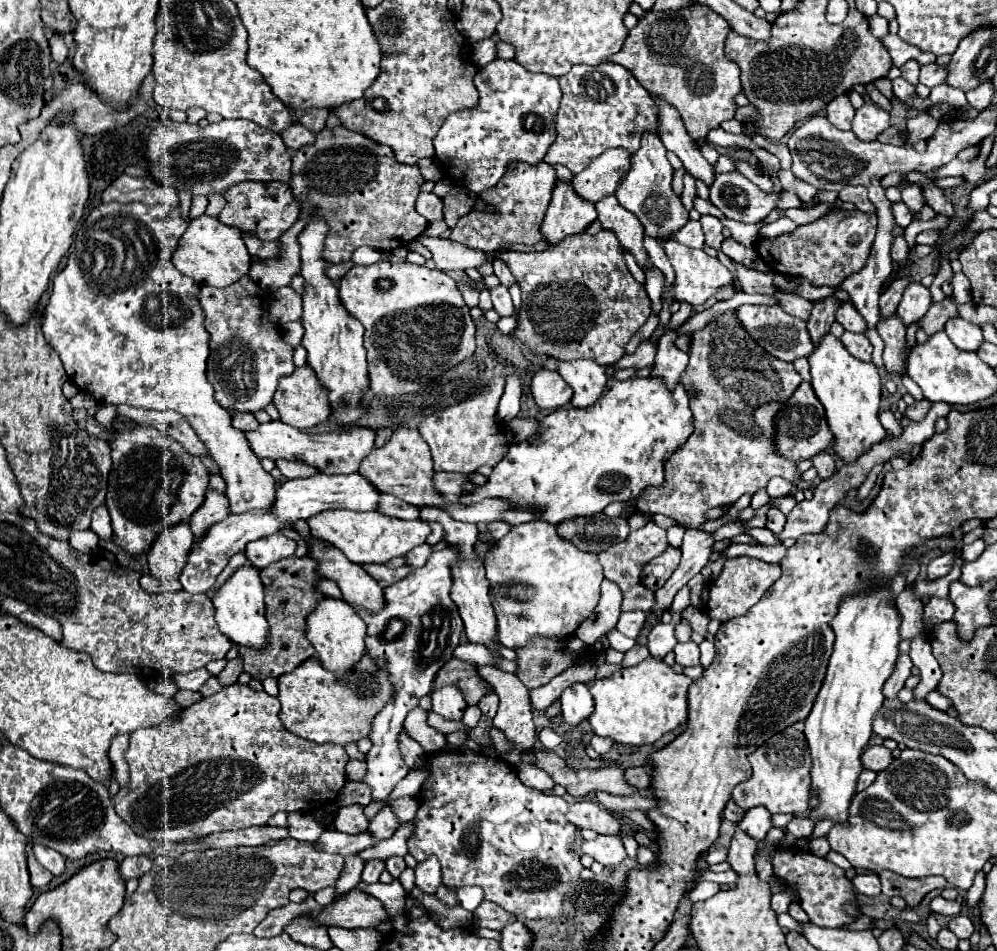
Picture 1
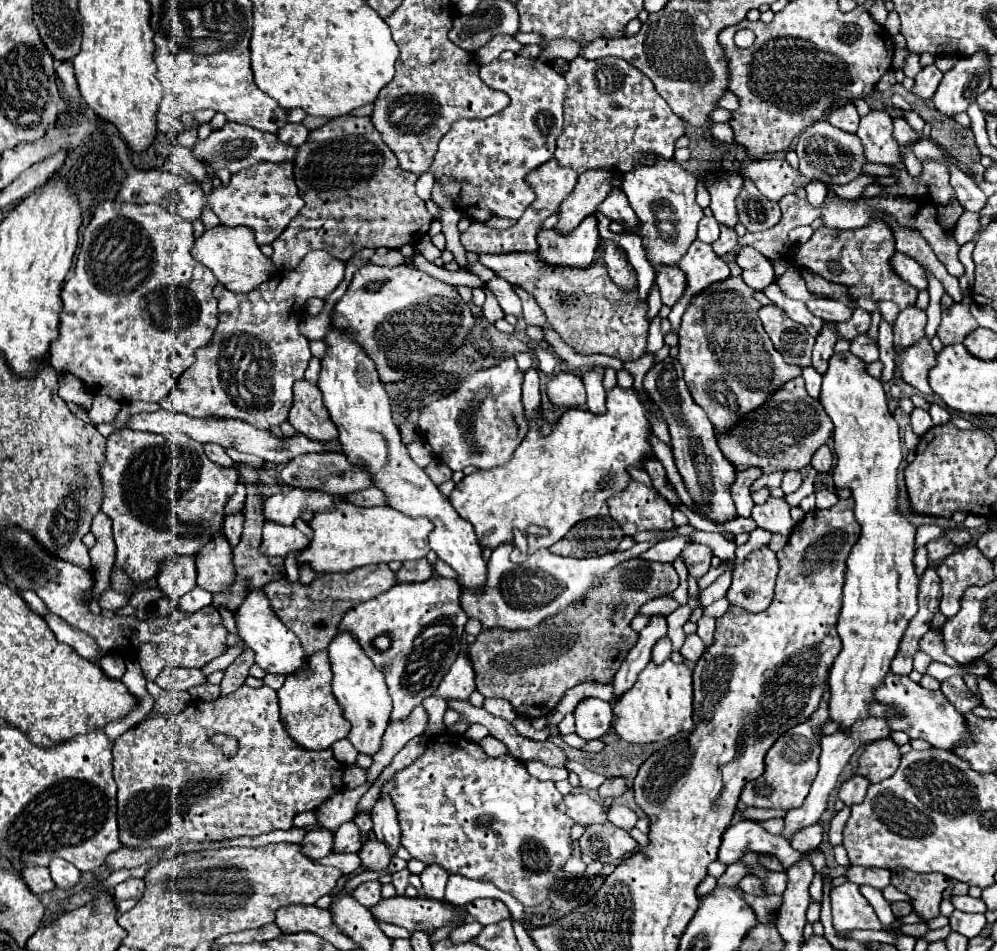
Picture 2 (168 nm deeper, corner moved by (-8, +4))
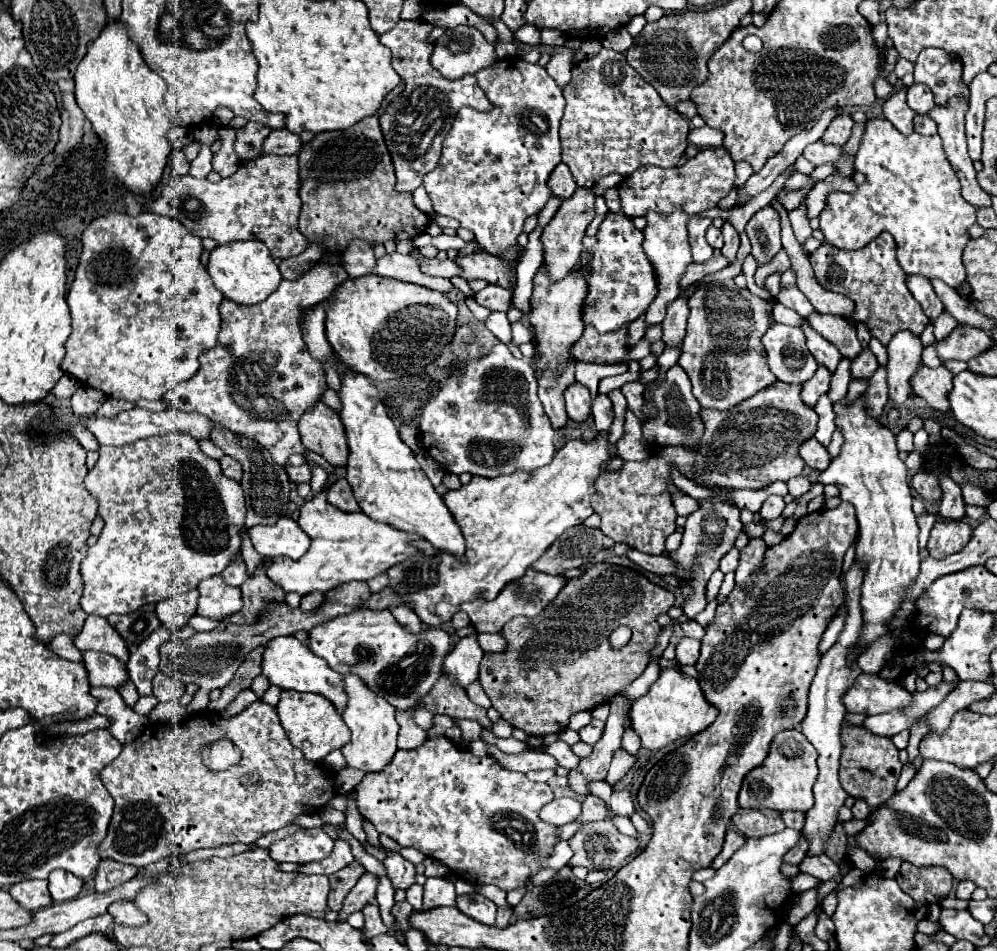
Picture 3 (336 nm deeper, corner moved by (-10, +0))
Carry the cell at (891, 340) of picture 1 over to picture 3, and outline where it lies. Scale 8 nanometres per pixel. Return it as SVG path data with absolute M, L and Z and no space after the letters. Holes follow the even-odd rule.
M923 366L917 372L917 376L911 380L911 384L917 396L925 398L931 408L939 412L947 412L949 410L947 392L951 392L951 380L953 380L953 374L945 366L939 366L939 368Z

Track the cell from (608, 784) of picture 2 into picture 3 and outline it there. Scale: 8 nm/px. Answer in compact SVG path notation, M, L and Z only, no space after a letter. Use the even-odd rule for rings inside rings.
M587 796L583 800L583 810L581 810L577 822L583 824L583 822L591 822L591 820L603 820L605 816L607 816L605 804L597 796Z

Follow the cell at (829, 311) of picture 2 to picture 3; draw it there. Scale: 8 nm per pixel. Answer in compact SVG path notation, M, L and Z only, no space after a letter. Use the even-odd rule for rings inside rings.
M781 284L781 292L777 294L777 302L781 302L787 308L797 310L801 316L809 316L813 310L813 306L809 304L809 300L801 294L801 290L797 286L783 286Z

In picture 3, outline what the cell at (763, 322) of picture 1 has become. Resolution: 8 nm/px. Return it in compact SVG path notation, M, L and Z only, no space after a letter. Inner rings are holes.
M773 324L761 338L767 362L777 380L787 384L803 384L807 382L817 364L811 360L811 352L807 352L807 340L801 328Z

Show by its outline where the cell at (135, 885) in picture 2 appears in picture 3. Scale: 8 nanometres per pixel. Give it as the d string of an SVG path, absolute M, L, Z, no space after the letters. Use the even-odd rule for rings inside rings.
M117 902L111 904L111 908L107 910L113 916L115 924L123 924L123 926L143 926L145 924L145 916L133 906L133 902Z

